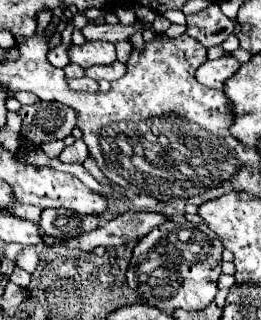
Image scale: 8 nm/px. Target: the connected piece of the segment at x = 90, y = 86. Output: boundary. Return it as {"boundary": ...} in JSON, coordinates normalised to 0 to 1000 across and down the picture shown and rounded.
{"boundary":[[[341,238],[318,244],[257,244],[257,263],[272,281],[318,281],[318,288],[372,288],[372,256],[349,250]]]}

